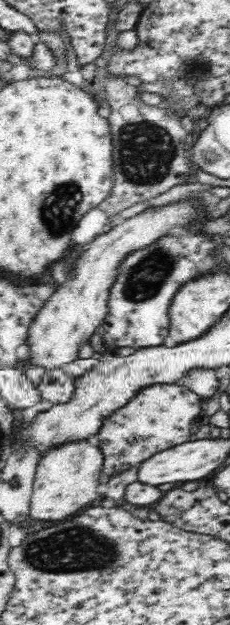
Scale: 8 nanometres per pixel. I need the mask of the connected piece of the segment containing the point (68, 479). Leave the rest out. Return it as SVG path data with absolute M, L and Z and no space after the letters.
M87 440L65 442L65 444L57 446L57 448L51 448L49 452L45 452L45 454L40 456L36 466L36 473L34 474L33 492L30 498L30 518L57 522L87 509L91 502L95 502L100 496L97 493L97 486L100 484L99 475L102 474L103 465L104 458L101 449Z

